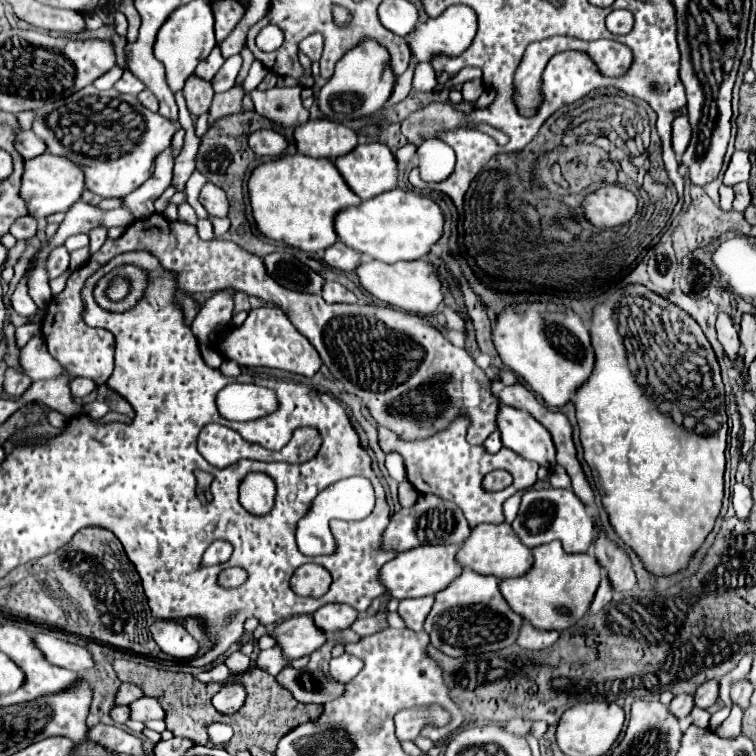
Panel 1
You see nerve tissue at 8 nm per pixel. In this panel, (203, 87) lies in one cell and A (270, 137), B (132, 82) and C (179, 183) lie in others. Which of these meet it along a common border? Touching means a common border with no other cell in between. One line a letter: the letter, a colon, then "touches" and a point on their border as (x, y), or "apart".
A: apart
B: apart
C: touches (190, 113)

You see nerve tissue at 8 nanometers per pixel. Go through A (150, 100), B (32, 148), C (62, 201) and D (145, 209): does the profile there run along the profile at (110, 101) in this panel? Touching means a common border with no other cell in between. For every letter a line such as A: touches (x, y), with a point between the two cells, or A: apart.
A: touches (145, 107)
B: touches (40, 138)
C: touches (73, 163)
D: touches (150, 177)

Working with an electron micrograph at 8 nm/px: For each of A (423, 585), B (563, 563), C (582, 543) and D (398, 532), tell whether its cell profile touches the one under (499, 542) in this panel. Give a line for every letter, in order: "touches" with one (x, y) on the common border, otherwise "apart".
A: touches (457, 560)
B: touches (522, 573)
C: touches (518, 537)
D: touches (467, 537)

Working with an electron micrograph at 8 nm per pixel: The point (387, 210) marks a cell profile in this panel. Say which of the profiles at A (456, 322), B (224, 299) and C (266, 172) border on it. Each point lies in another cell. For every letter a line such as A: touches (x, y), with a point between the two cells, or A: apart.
A: apart
B: apart
C: touches (335, 216)

